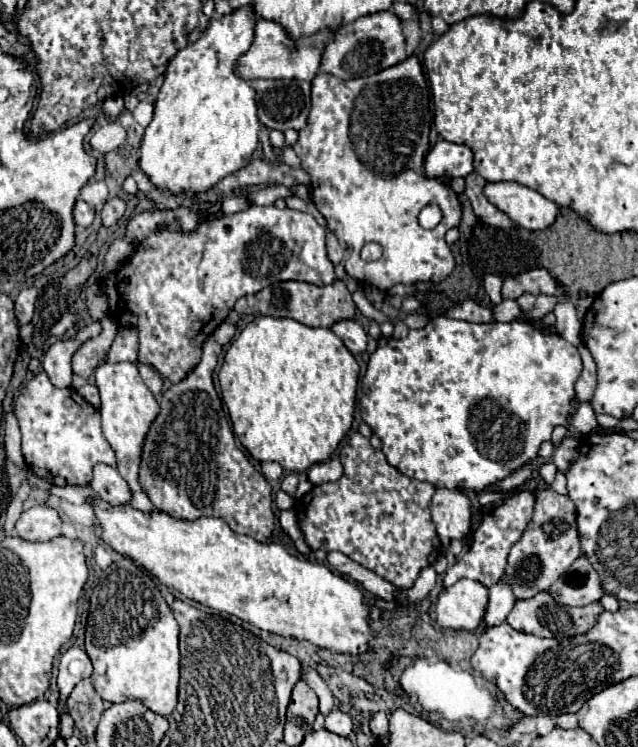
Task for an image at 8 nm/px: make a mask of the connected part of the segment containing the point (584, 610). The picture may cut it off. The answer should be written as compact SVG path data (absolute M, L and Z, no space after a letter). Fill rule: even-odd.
M543 591L543 593L535 595L533 599L517 601L513 611L507 617L507 623L517 631L531 633L537 637L565 639L565 637L575 637L575 635L583 635L585 631L589 631L597 623L597 617L601 613L603 613L603 605L599 601L585 605L585 607L563 607L563 605L557 605L547 591Z

